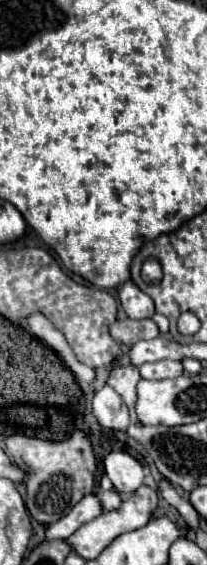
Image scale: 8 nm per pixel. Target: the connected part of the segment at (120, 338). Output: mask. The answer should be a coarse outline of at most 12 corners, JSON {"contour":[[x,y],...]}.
{"contour":[[118,319],[110,333],[120,345],[160,335],[152,319]]}

